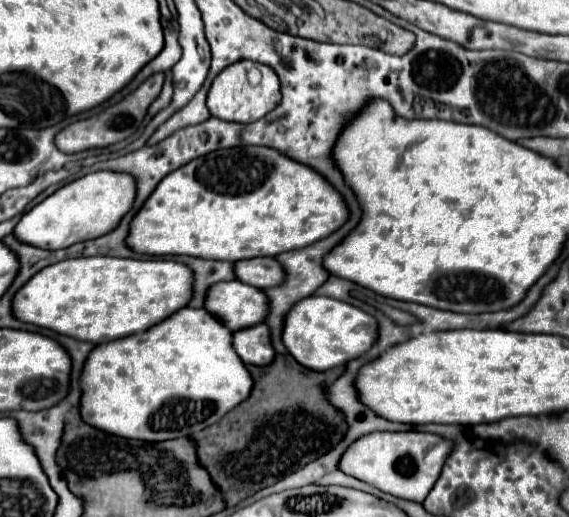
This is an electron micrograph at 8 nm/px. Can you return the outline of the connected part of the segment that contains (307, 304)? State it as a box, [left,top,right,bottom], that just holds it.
[281,295,377,371]

